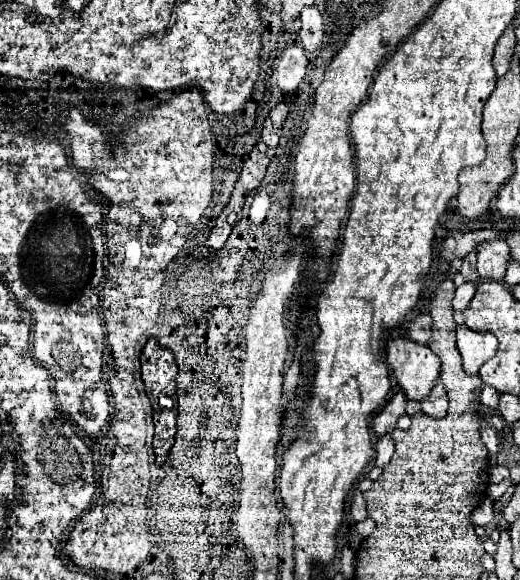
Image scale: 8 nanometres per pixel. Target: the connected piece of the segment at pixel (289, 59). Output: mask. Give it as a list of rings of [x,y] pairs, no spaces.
[[[291,45],[283,51],[279,65],[277,65],[277,83],[283,93],[295,93],[297,85],[305,77],[307,57],[301,45]]]

